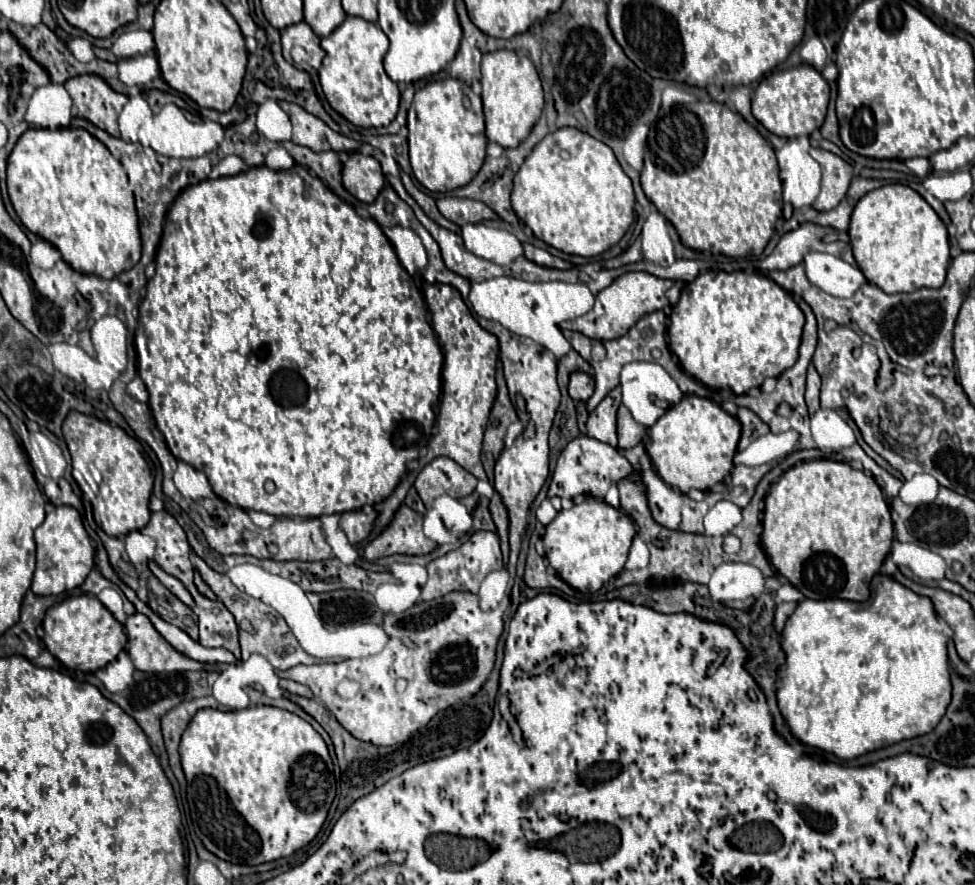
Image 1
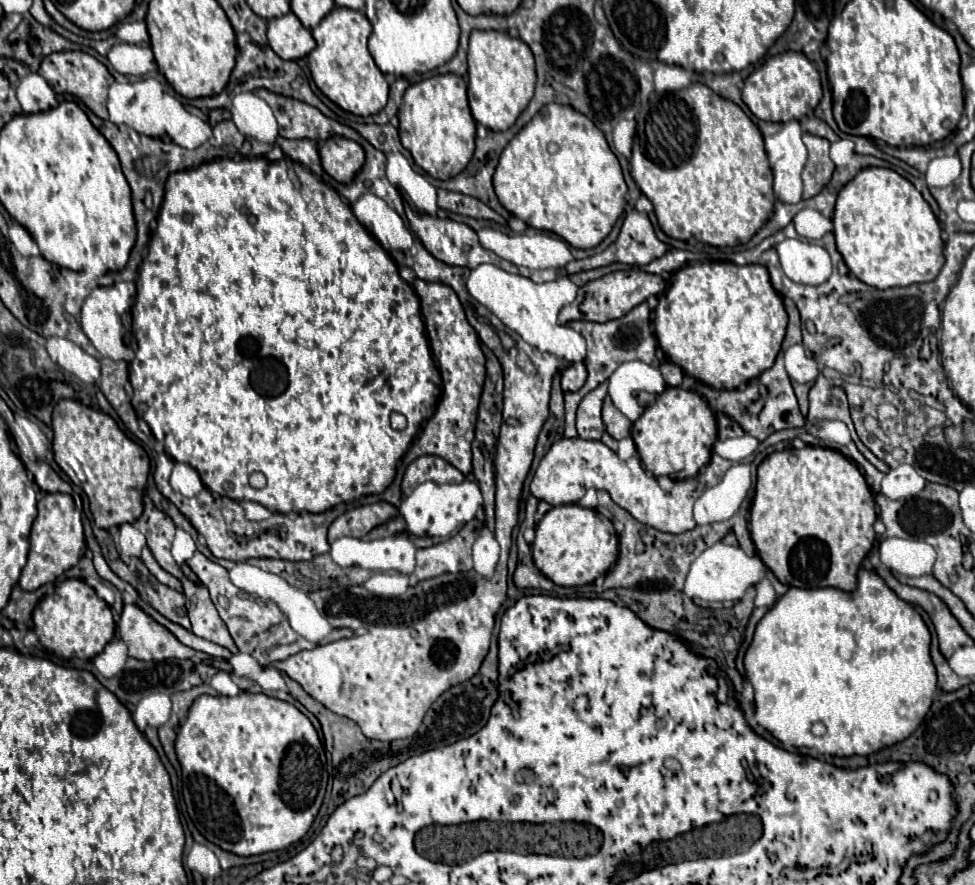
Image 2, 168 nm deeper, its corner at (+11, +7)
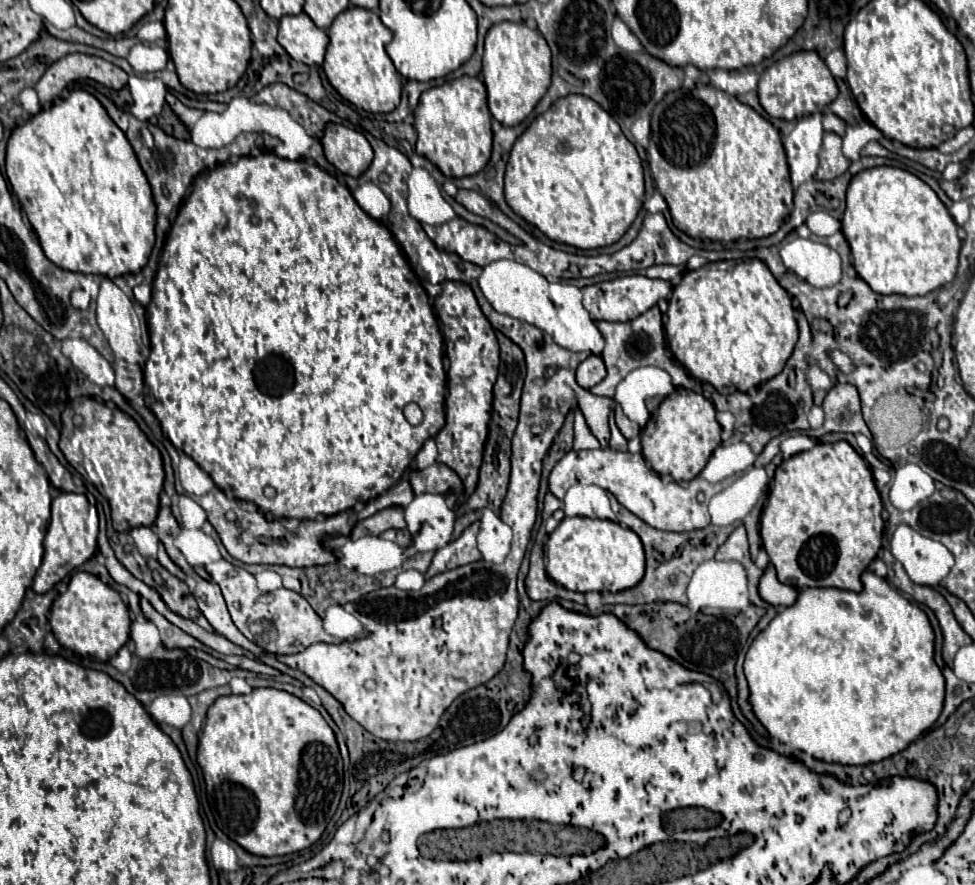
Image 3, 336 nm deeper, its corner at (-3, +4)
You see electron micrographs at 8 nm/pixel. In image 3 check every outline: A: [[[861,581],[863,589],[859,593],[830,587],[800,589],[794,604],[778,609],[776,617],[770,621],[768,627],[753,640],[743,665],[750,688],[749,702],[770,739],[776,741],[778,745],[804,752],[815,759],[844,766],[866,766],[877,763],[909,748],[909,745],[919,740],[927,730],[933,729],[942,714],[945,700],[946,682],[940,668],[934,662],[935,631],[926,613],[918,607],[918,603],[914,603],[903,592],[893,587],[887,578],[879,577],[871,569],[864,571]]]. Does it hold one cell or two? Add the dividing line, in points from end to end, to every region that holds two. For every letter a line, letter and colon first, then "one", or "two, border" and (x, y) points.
A: one

